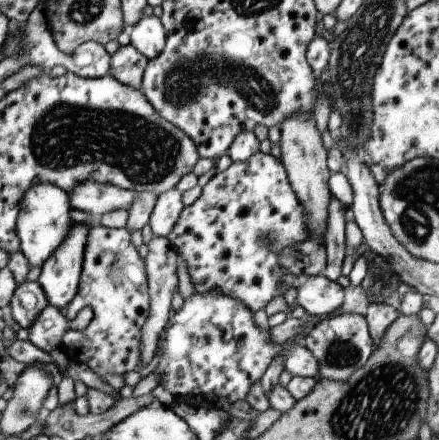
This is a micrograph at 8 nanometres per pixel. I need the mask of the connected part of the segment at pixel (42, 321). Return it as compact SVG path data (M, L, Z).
M48 304L40 310L35 321L26 329L27 340L38 350L49 353L50 350L61 348L62 335L69 328L70 320L63 315L62 310Z

